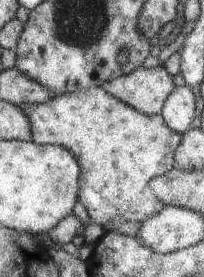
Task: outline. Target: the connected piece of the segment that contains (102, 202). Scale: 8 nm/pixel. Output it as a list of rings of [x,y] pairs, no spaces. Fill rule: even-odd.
[[[101,86],[78,94],[54,96],[48,103],[24,103],[19,107],[29,117],[36,144],[58,145],[69,149],[77,157],[81,165],[79,201],[85,206],[92,223],[104,225],[108,221],[116,221],[116,224],[122,224],[122,221],[140,222],[150,219],[168,206],[153,192],[150,183],[155,177],[176,168],[175,152],[180,148],[184,136],[174,132],[161,114],[140,112],[107,93]]]

